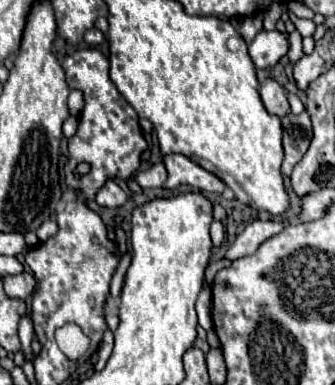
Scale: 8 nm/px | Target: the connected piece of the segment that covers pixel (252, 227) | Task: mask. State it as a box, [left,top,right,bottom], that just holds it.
[225,219,287,261]

